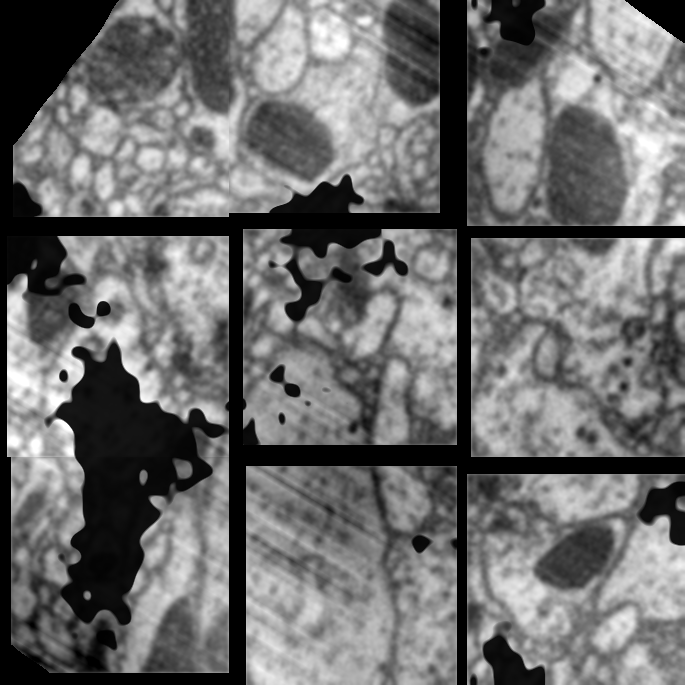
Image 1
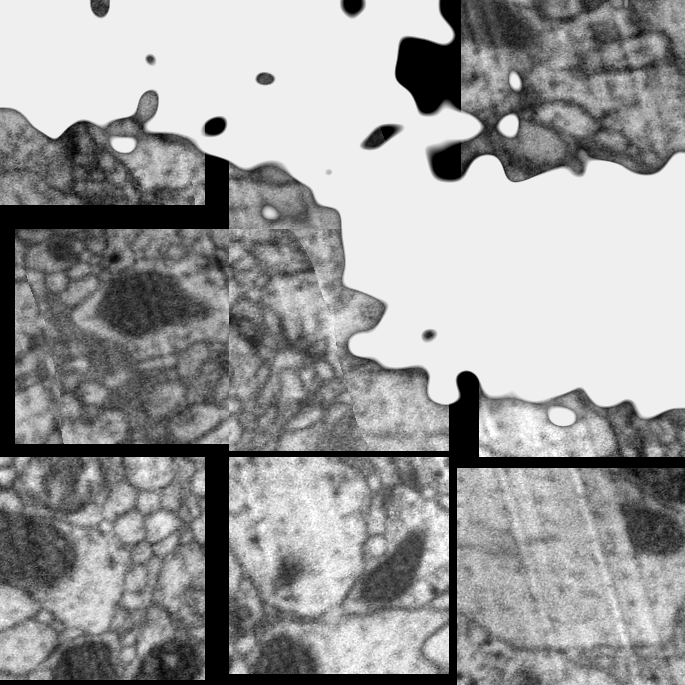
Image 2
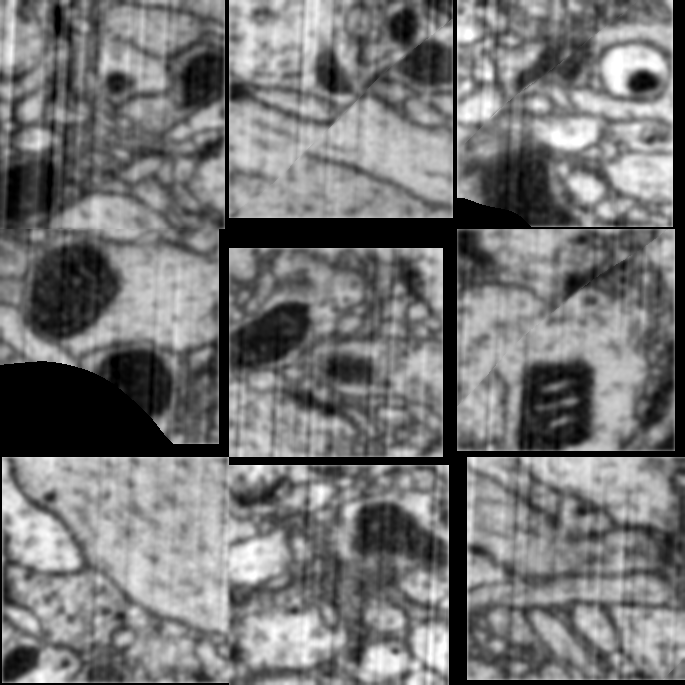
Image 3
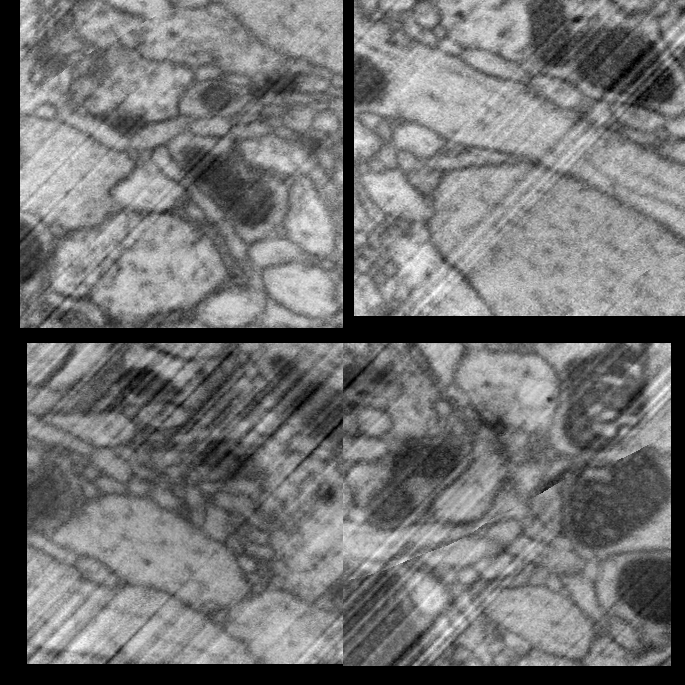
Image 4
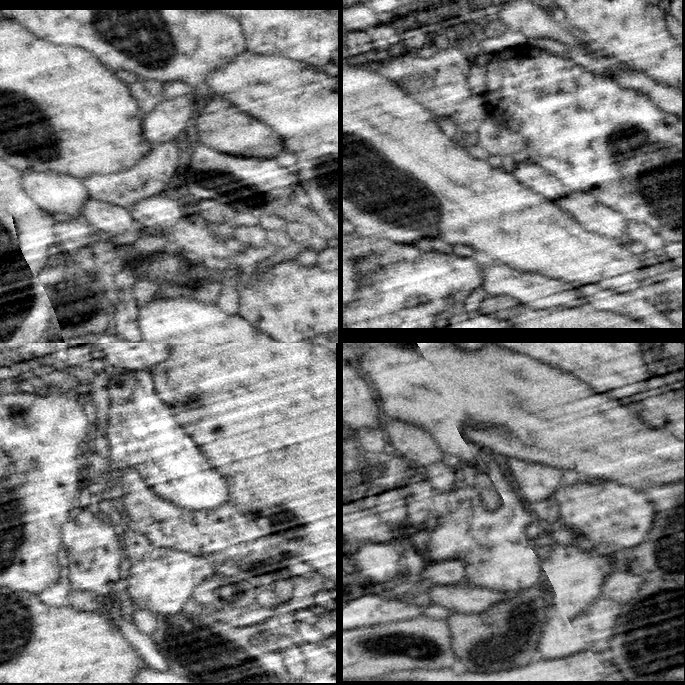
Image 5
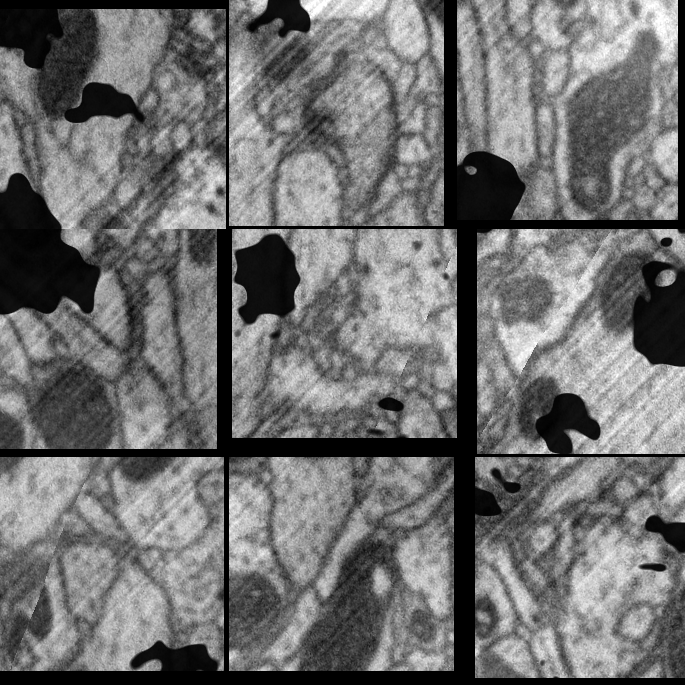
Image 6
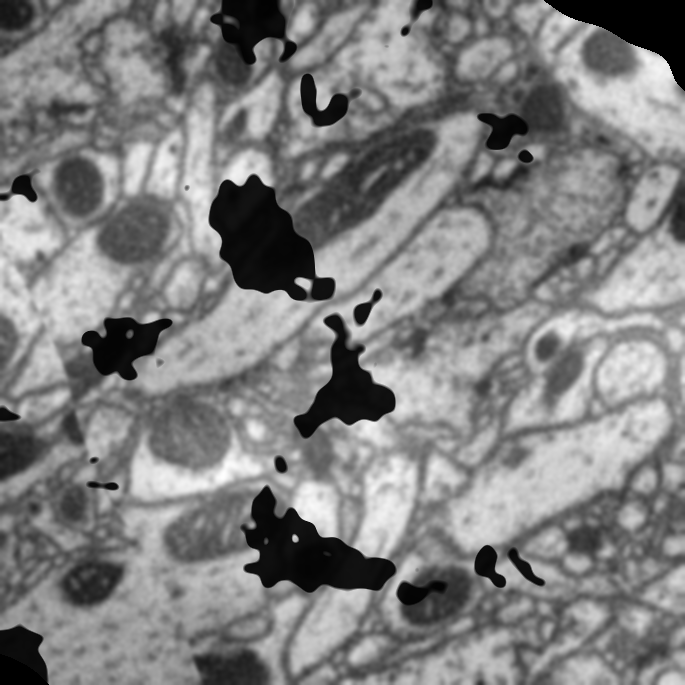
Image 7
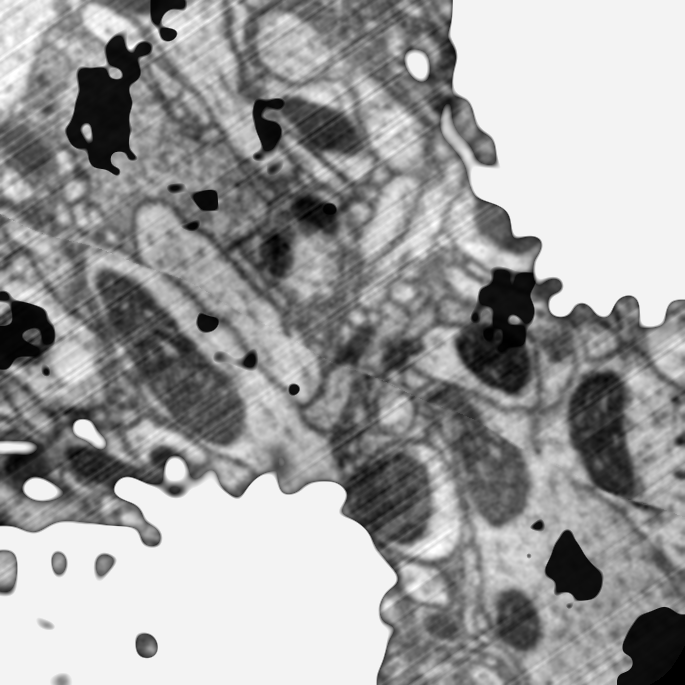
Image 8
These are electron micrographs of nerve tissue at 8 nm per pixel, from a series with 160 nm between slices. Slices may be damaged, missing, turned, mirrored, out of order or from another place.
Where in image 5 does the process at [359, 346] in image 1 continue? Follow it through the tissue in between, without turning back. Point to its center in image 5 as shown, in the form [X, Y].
[128, 347]

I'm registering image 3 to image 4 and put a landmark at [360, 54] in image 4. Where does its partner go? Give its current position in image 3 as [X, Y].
[359, 342]

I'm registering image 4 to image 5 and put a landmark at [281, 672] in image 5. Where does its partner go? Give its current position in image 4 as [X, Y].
[287, 175]

